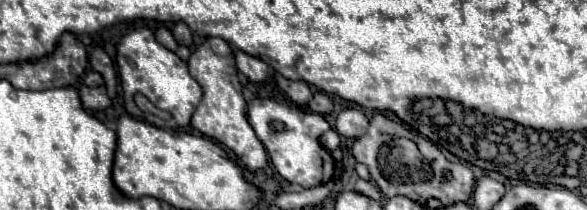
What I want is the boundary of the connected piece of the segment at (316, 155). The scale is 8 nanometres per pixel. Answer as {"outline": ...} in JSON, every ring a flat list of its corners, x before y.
{"outline":[[256,98,248,104,248,120,282,178,286,178,288,182,296,182,304,188,320,186,332,180,334,158,320,144,320,136,330,130,330,124,322,114,304,110,300,106,280,104,276,100]]}

